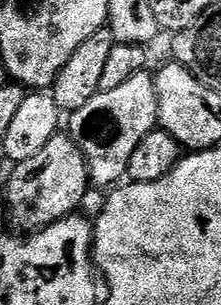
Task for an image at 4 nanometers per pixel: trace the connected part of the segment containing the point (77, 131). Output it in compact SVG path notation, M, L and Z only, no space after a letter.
M147 69L140 70L118 88L100 90L82 108L66 118L66 133L82 153L88 165L89 181L96 187L117 185L128 172L130 156L142 136L157 129L156 79Z

